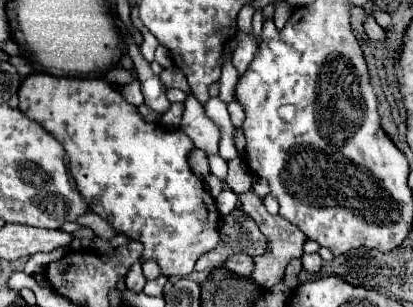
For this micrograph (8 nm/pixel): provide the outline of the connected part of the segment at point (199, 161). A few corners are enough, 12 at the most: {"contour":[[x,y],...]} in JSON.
{"contour":[[201,150],[189,154],[189,166],[199,178],[209,174],[207,156]]}

